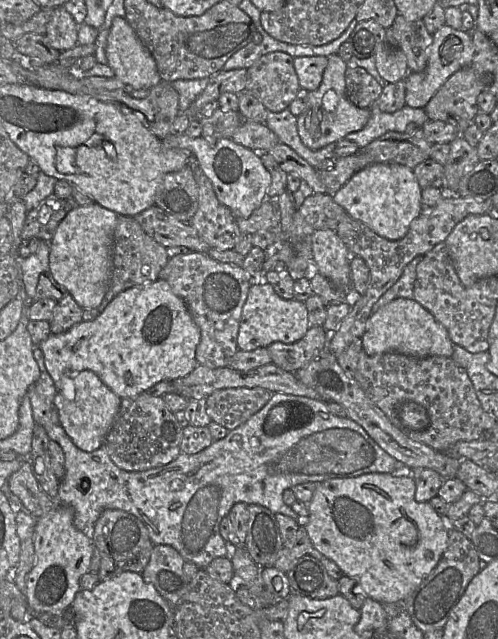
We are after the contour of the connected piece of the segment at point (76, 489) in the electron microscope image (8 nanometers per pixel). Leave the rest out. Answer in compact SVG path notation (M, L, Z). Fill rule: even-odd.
M35 345L33 355L40 369L40 376L28 390L35 423L44 427L50 440L60 444L65 455L65 475L59 480L59 501L73 508L74 525L93 539L93 526L107 509L118 509L133 514L146 526L154 545L164 544L175 548L185 559L194 563L200 570L215 558L228 557L236 549L230 542L225 542L220 534L220 522L228 515L236 503L260 505L273 514L284 514L298 522L298 515L283 501L283 492L293 486L306 482L323 482L332 478L356 477L368 473L393 473L406 466L386 453L360 426L353 420L333 415L322 400L285 393L273 393L267 404L251 416L245 423L230 430L225 438L214 440L206 449L196 454L180 453L167 465L145 471L128 472L120 469L110 458L104 444L93 452L80 450L60 424L51 421L53 400L57 393L52 377L44 363L44 354ZM289 402L302 404L303 408L282 408L288 410L285 421L277 421L273 430L274 419L278 413L267 417L278 404Z

